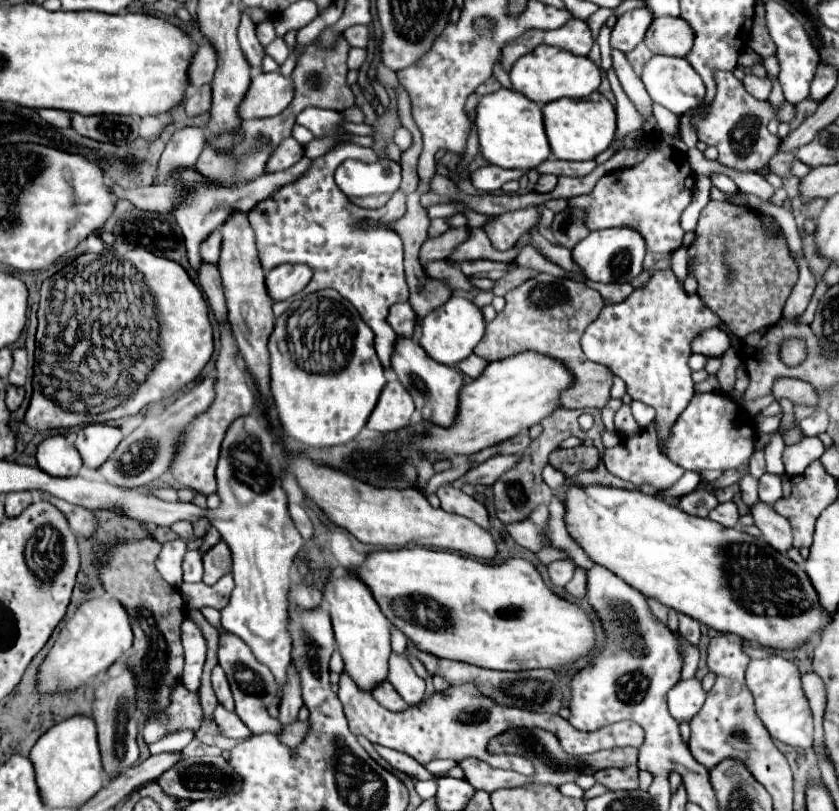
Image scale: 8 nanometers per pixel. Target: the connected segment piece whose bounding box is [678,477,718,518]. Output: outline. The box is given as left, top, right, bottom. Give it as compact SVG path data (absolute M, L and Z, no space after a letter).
M701 477L697 489L681 498L678 506L682 511L695 517L707 518L709 512L718 505L716 490L707 488L704 482Z

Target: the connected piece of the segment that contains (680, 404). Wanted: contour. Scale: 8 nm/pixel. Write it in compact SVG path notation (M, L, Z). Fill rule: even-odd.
M657 271L647 287L633 291L623 303L607 305L585 329L581 347L585 355L611 369L627 385L627 393L657 411L659 439L669 435L671 425L695 395L695 383L687 365L691 341L703 331L719 325L719 317L705 307L699 295L687 295L673 271Z

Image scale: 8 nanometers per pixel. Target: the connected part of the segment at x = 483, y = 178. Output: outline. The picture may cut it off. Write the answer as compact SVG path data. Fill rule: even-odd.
M485 165L471 173L471 181L477 191L499 191L505 181L519 179L521 175L523 171L517 169L501 169L495 165Z

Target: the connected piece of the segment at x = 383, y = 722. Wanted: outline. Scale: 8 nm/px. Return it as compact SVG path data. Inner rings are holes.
M341 673L339 681L339 699L343 703L343 711L347 719L350 731L356 736L367 737L371 743L407 753L415 757L419 763L427 763L431 759L463 759L463 757L477 757L481 761L487 761L491 767L499 769L511 769L523 775L533 775L533 763L529 759L521 759L521 755L507 755L507 753L489 753L487 745L495 735L501 735L501 731L507 731L511 727L539 727L545 731L551 731L557 735L563 751L569 751L569 755L589 755L601 749L613 749L613 747L641 747L643 743L643 729L637 723L621 721L607 725L599 731L585 733L575 729L569 721L565 721L559 715L547 715L547 713L531 713L517 707L503 707L495 701L483 697L475 685L461 685L461 687L449 687L445 693L435 693L429 701L419 703L415 707L409 707L403 713L393 713L381 707L370 693L361 693L355 689L357 685L351 683L351 677L347 673Z

